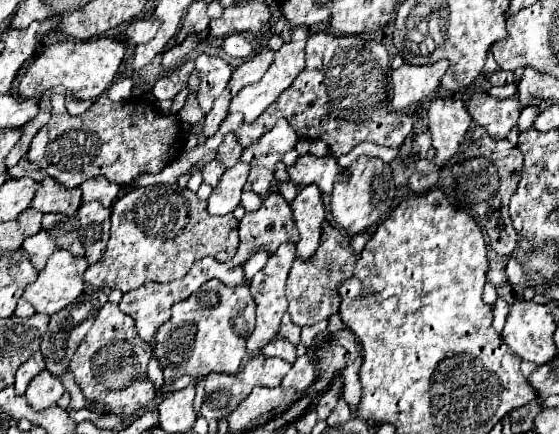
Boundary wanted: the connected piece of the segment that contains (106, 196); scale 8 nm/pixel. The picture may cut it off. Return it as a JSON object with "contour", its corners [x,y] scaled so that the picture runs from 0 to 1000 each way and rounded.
{"contour":[[[184,403],[152,417],[152,422],[145,426],[145,435],[148,435],[148,463],[152,463],[152,468],[174,459],[174,463],[181,463],[188,477],[199,477],[202,463],[213,454],[213,440],[216,440],[213,426],[191,417]]]}

